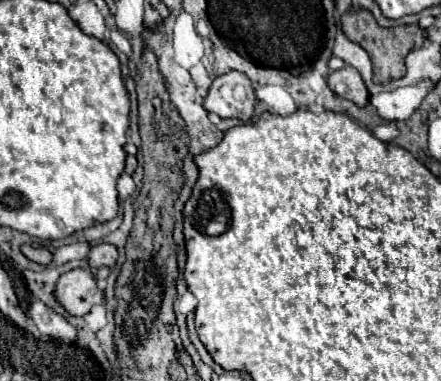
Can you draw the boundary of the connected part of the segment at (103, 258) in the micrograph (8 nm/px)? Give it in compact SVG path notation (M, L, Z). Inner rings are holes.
M96 245L88 253L88 265L90 269L100 269L100 267L114 267L118 259L118 251L112 245Z

